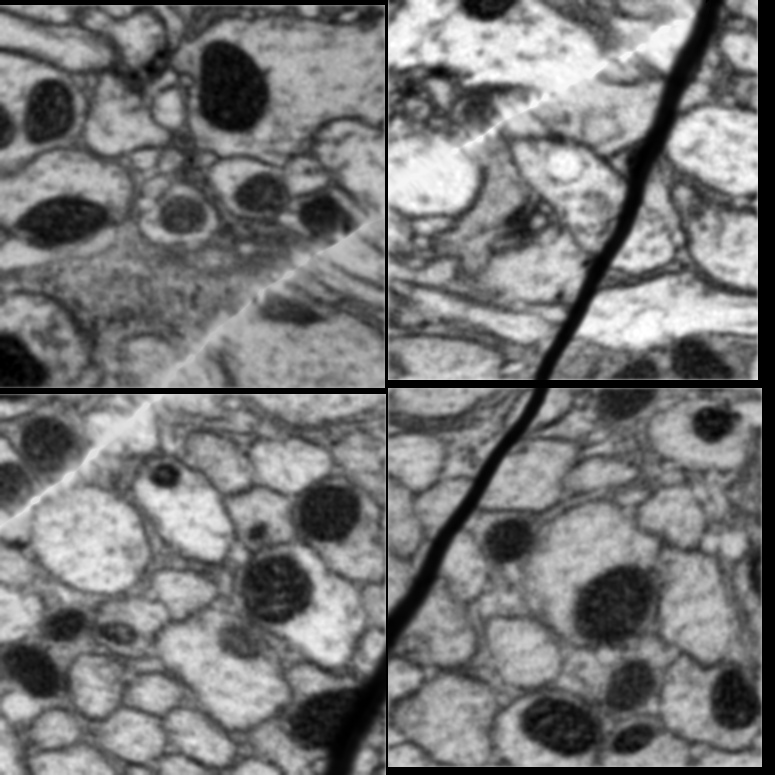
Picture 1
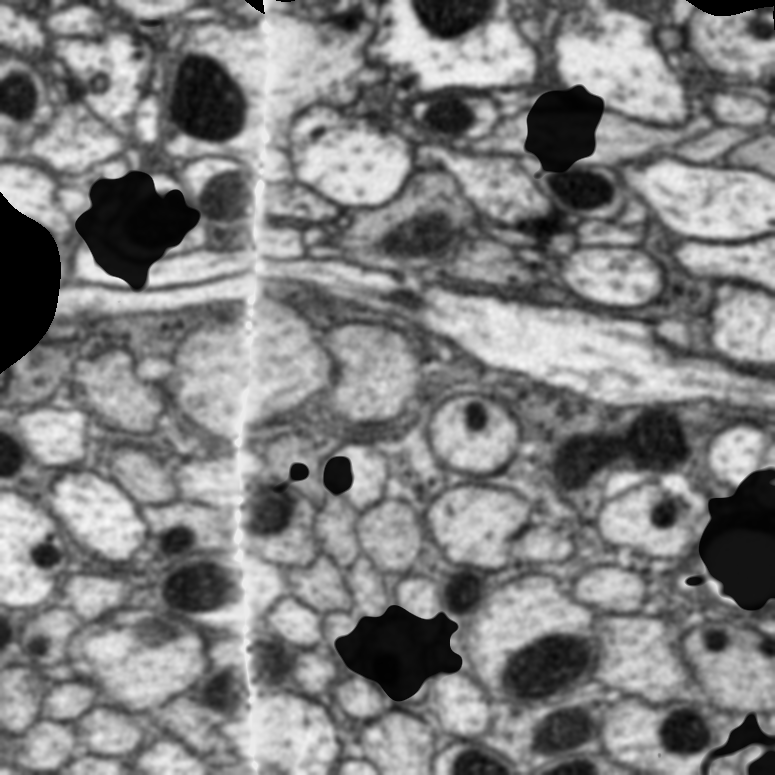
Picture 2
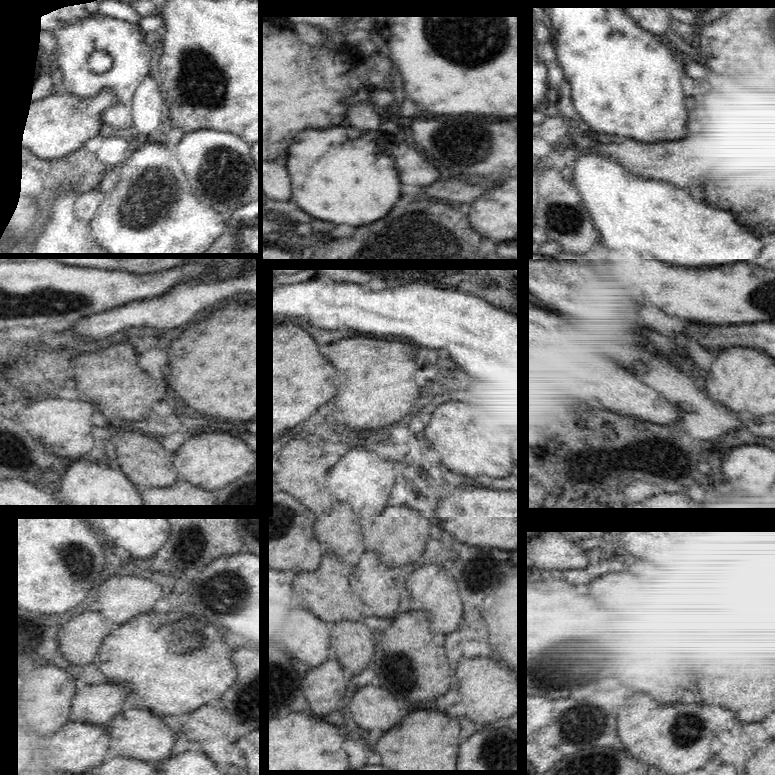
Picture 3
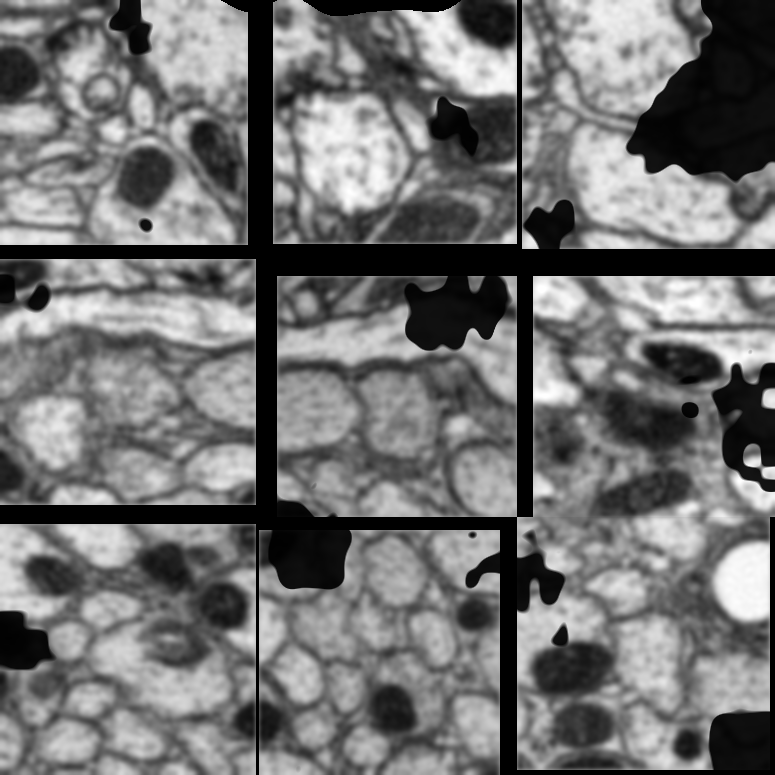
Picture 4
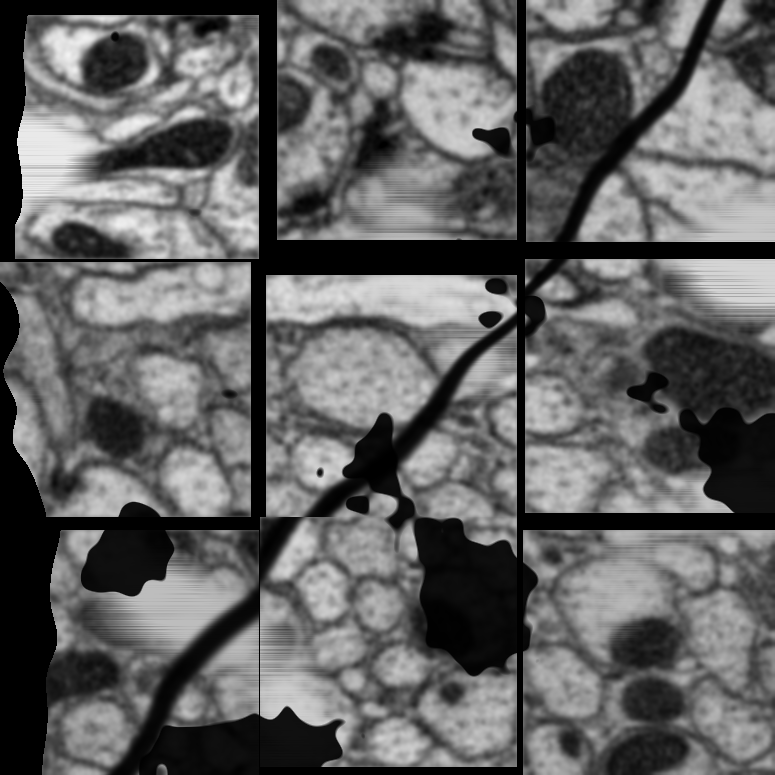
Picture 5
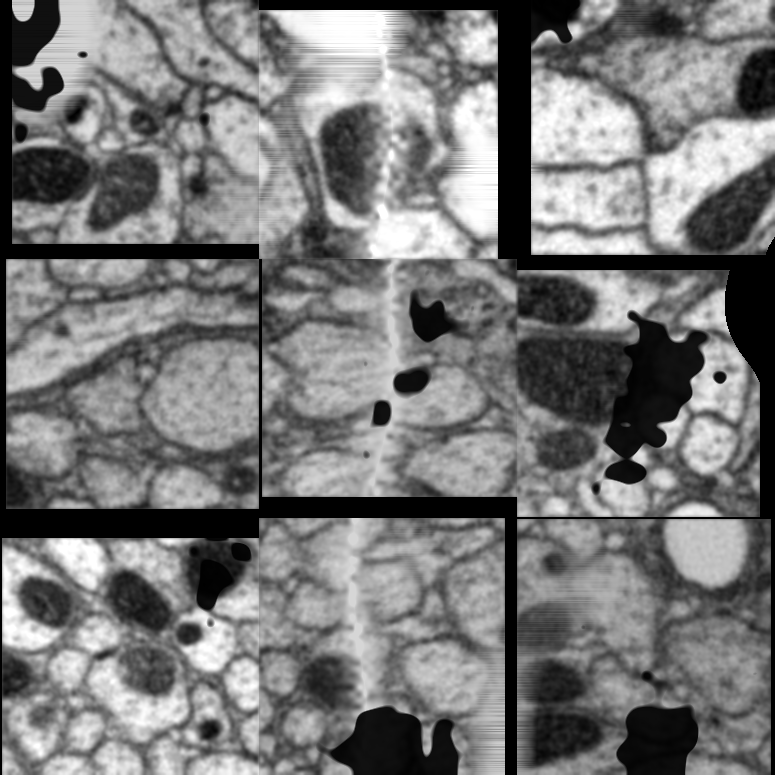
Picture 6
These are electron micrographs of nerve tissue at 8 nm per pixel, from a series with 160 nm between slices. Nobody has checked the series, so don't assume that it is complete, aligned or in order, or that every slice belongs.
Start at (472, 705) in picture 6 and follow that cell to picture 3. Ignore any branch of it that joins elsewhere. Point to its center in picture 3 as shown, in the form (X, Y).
(488, 694)

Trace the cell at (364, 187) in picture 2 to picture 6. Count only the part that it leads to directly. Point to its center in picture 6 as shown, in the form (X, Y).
(253, 142)

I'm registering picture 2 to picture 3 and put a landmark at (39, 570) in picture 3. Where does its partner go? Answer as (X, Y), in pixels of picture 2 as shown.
(11, 571)

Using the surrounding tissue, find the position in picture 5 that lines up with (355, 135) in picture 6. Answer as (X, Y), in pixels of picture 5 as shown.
(568, 94)

